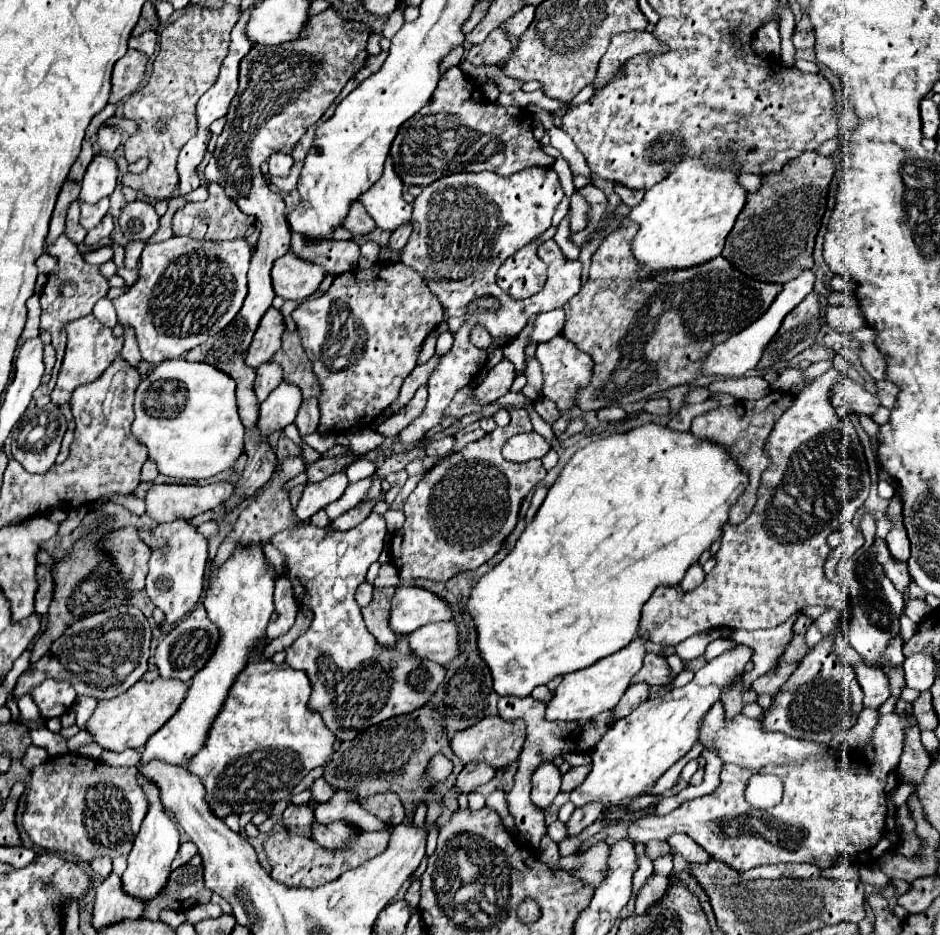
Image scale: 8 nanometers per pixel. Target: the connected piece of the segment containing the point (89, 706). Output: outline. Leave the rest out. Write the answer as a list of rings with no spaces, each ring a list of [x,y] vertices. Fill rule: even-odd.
[[[78,697],[72,705],[72,711],[76,713],[76,725],[82,729],[84,723],[90,719],[90,715],[94,713],[96,709],[96,699],[94,697]]]

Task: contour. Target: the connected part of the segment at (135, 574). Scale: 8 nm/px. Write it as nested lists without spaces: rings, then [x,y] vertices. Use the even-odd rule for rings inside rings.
[[[120,527],[114,529],[104,541],[104,549],[108,549],[108,557],[116,561],[116,569],[120,569],[120,575],[128,585],[132,585],[132,591],[140,591],[144,587],[144,579],[148,573],[148,557],[150,549],[148,545],[138,537],[136,527]]]

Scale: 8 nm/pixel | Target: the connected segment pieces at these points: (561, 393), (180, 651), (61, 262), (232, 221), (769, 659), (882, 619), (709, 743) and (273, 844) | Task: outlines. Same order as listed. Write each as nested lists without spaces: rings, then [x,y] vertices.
[[[562,335],[554,337],[552,341],[548,343],[540,343],[538,349],[536,349],[536,359],[540,361],[542,365],[542,373],[544,373],[544,387],[542,387],[542,395],[548,397],[550,401],[556,403],[556,407],[560,411],[566,411],[566,409],[572,409],[574,403],[572,399],[576,397],[578,389],[588,385],[590,377],[592,377],[592,359],[576,349],[576,345],[572,345],[568,339],[564,339]]]
[[[198,605],[188,617],[184,617],[180,621],[180,625],[176,625],[158,645],[154,659],[156,659],[156,667],[160,671],[162,677],[172,677],[172,679],[180,679],[180,681],[190,681],[212,657],[212,653],[216,651],[216,645],[220,641],[220,631],[216,629],[216,625],[212,625],[212,621],[208,621],[206,609],[202,605]]]
[[[60,235],[54,243],[46,243],[46,253],[58,259],[58,267],[48,275],[48,281],[46,281],[46,285],[42,289],[42,295],[40,295],[40,305],[42,305],[40,327],[46,329],[52,335],[52,347],[56,349],[56,362],[52,371],[52,379],[36,389],[33,393],[33,399],[50,395],[56,385],[60,363],[62,363],[64,349],[66,349],[66,337],[62,337],[64,325],[68,321],[74,321],[74,319],[80,319],[80,317],[92,313],[94,303],[108,293],[108,281],[98,273],[98,267],[88,265],[82,259],[82,255],[78,253],[78,247],[66,235]]]
[[[208,183],[208,199],[200,203],[186,203],[182,209],[178,209],[172,219],[172,231],[174,235],[186,235],[192,239],[222,241],[222,239],[250,237],[254,233],[254,223],[256,219],[252,215],[242,213],[238,205],[232,199],[228,199],[228,195],[220,185]]]
[[[800,611],[794,613],[786,623],[774,627],[774,629],[758,629],[758,631],[734,631],[730,635],[732,641],[752,645],[754,649],[754,669],[750,672],[743,673],[742,686],[747,689],[751,688],[752,683],[768,673],[774,663],[778,661],[780,655],[784,655],[784,649],[788,647],[788,641],[792,641],[792,625],[800,617]]]
[[[872,547],[858,551],[854,557],[840,561],[836,567],[836,581],[848,591],[846,597],[846,619],[844,619],[844,635],[850,639],[850,645],[864,659],[866,665],[876,667],[878,657],[886,649],[892,631],[898,631],[898,619],[904,609],[904,595],[894,589],[890,579],[884,575],[882,565],[876,561],[876,553]]]
[[[722,701],[712,705],[712,709],[708,709],[704,721],[700,723],[700,743],[706,749],[716,751],[718,757],[722,759],[722,763],[736,763],[742,767],[750,767],[754,771],[760,767],[766,767],[766,765],[788,765],[788,763],[800,765],[800,763],[804,763],[806,757],[818,755],[818,753],[828,749],[828,747],[818,745],[818,743],[788,737],[784,733],[768,733],[762,729],[760,721],[748,719],[744,715],[726,719]]]
[[[286,829],[270,835],[266,839],[266,855],[268,861],[272,865],[270,877],[290,885],[290,887],[320,887],[328,881],[338,879],[342,873],[360,867],[362,863],[366,863],[368,859],[380,855],[386,845],[388,845],[388,831],[374,831],[374,833],[366,833],[366,831],[358,831],[356,837],[350,839],[350,843],[340,849],[340,851],[328,851],[322,845],[318,845],[316,841],[308,839],[308,837],[296,837],[296,835],[288,835]]]

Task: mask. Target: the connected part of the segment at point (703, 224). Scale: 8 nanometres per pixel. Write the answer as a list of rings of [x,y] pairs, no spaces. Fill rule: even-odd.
[[[704,153],[698,161],[684,159],[670,177],[648,189],[644,199],[634,209],[630,209],[628,219],[638,225],[638,233],[632,239],[632,255],[642,265],[642,273],[638,275],[640,281],[654,277],[660,271],[690,269],[702,265],[704,261],[716,259],[722,253],[724,239],[734,227],[734,221],[746,203],[746,191],[736,183],[740,171],[720,171],[716,169],[718,161],[722,161],[720,153]]]

